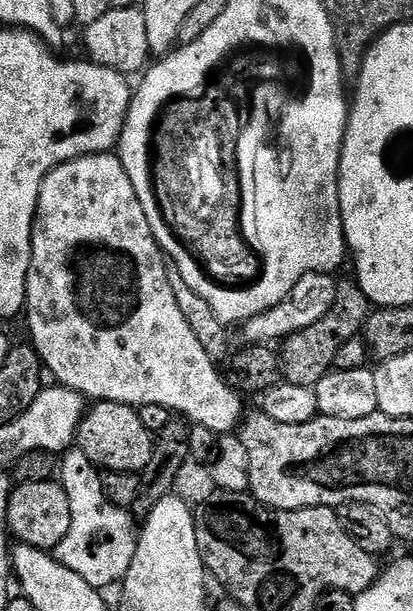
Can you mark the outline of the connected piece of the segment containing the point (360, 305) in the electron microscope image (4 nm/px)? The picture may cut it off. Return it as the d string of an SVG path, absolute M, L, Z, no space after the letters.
M341 281L336 287L336 299L330 312L322 316L318 324L310 324L310 328L302 328L302 332L283 339L284 350L279 351L283 381L295 386L315 388L333 369L334 355L338 353L338 348L342 348L346 340L357 337L363 331L369 313L370 303L359 282Z

